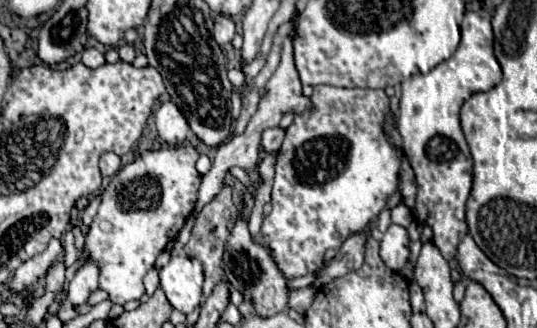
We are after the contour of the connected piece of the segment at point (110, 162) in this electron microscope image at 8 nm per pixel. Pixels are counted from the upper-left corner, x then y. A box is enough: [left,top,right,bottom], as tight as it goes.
[99,152,121,176]

